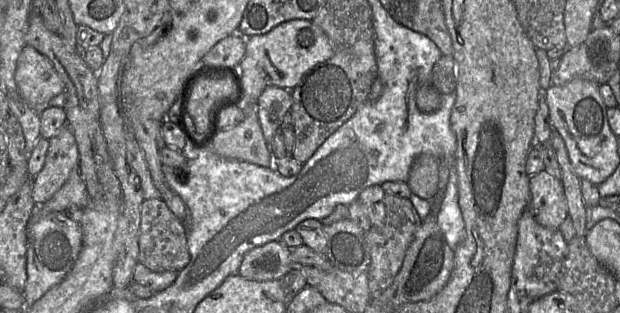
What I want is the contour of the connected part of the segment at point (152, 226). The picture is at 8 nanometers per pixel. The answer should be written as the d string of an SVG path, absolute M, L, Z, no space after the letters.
M161 198L145 199L141 204L138 245L138 262L153 272L179 272L190 261L187 227Z

